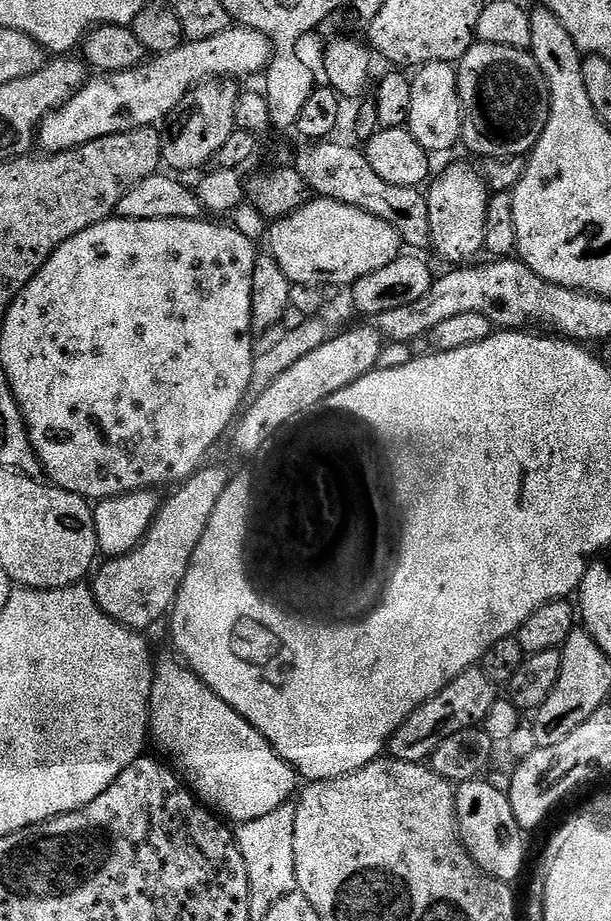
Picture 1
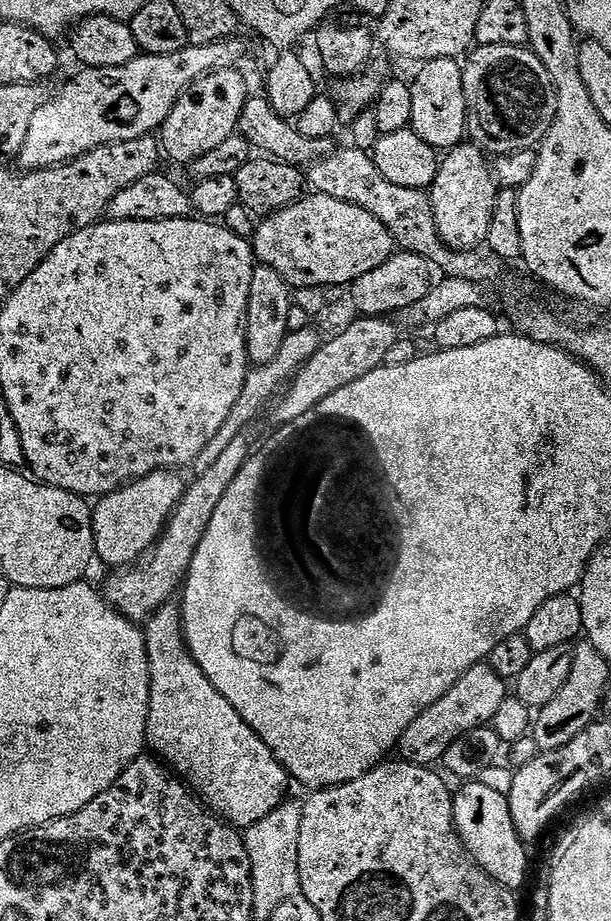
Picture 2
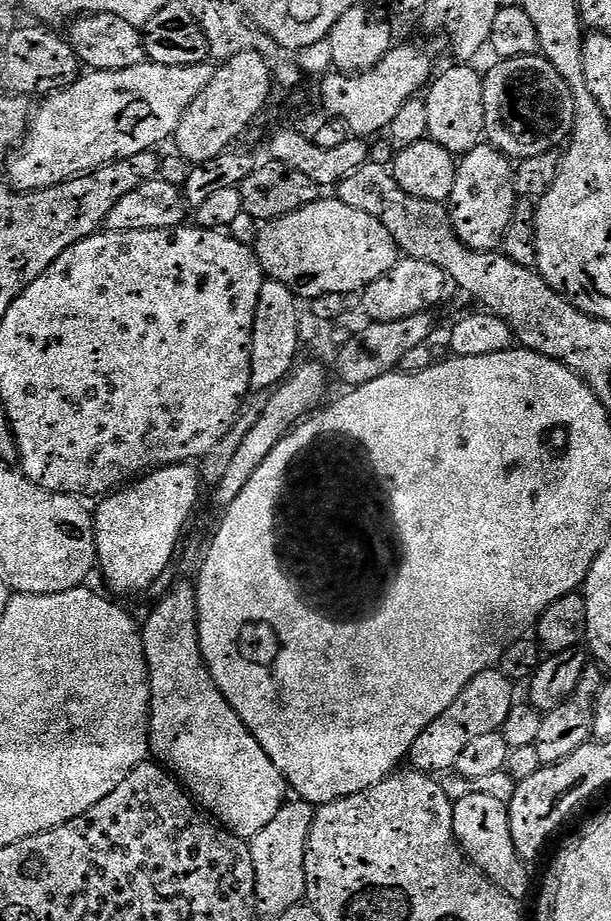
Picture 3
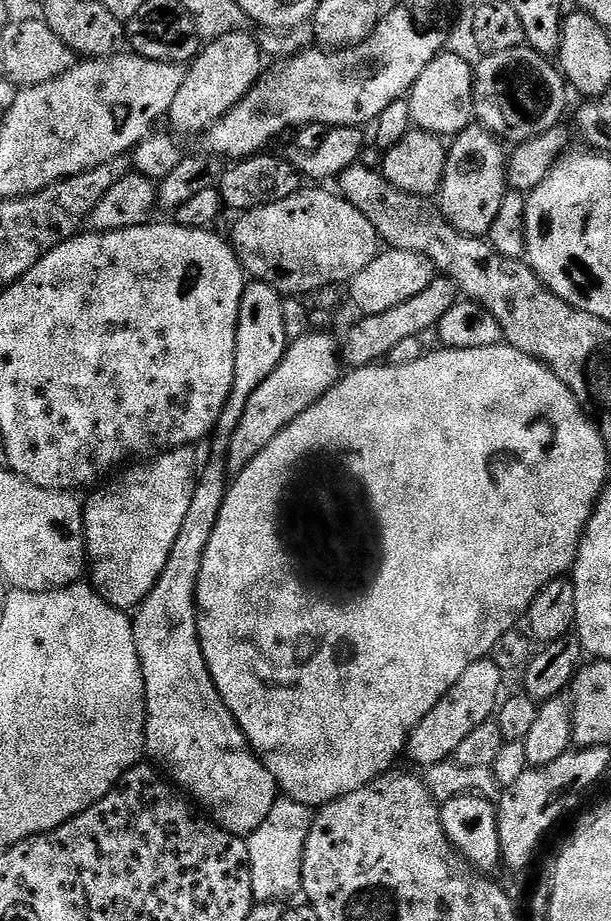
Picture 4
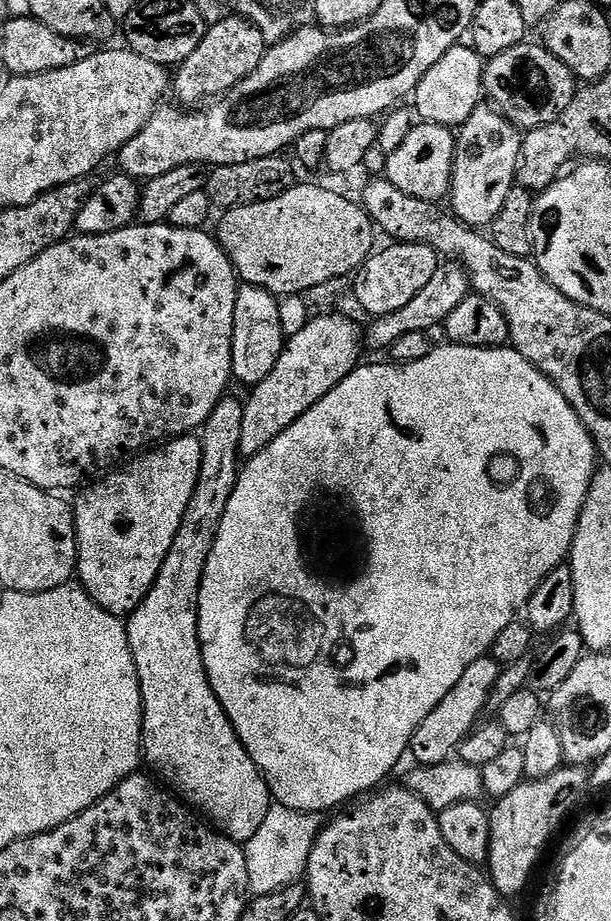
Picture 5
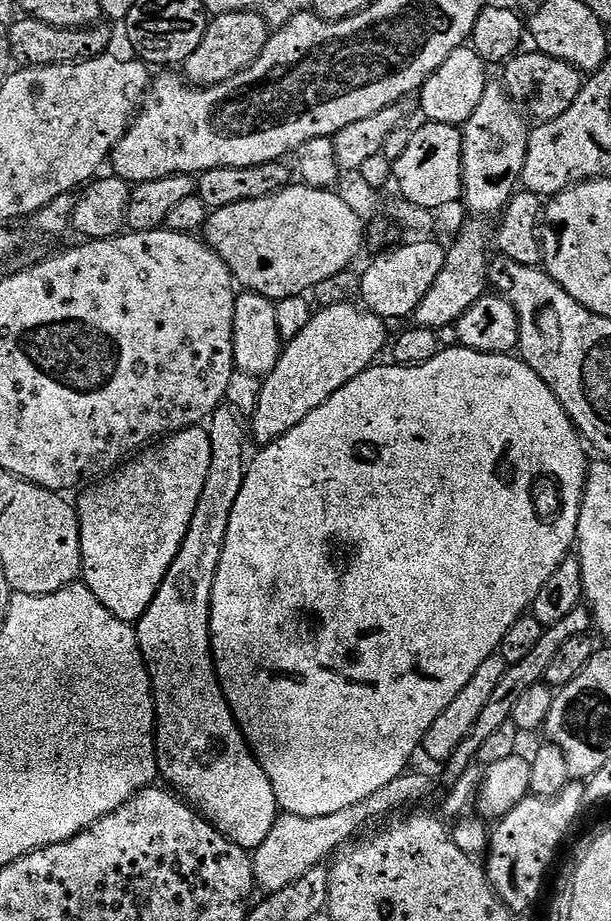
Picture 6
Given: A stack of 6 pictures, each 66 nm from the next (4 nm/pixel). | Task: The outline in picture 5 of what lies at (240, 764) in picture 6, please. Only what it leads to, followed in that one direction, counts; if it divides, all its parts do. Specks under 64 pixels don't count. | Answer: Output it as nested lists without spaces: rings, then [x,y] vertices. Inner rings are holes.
[[[225,398],[218,402],[218,406],[214,406],[210,418],[204,423],[204,453],[198,474],[198,486],[194,486],[194,498],[182,518],[182,526],[174,538],[174,546],[170,546],[170,554],[166,554],[166,562],[154,586],[148,591],[143,602],[130,613],[126,624],[128,641],[136,659],[140,692],[144,696],[146,727],[143,759],[147,763],[149,760],[169,780],[167,783],[197,813],[203,814],[217,829],[222,830],[225,836],[237,842],[246,842],[254,838],[254,834],[258,834],[258,826],[262,826],[262,818],[266,818],[268,809],[274,803],[274,797],[268,787],[268,781],[264,779],[264,773],[250,758],[222,702],[216,697],[216,689],[208,676],[208,667],[204,665],[200,645],[200,587],[206,562],[210,558],[220,523],[226,514],[226,506],[230,502],[230,494],[234,494],[234,486],[240,476],[243,413],[244,406],[239,399],[236,401]]]

